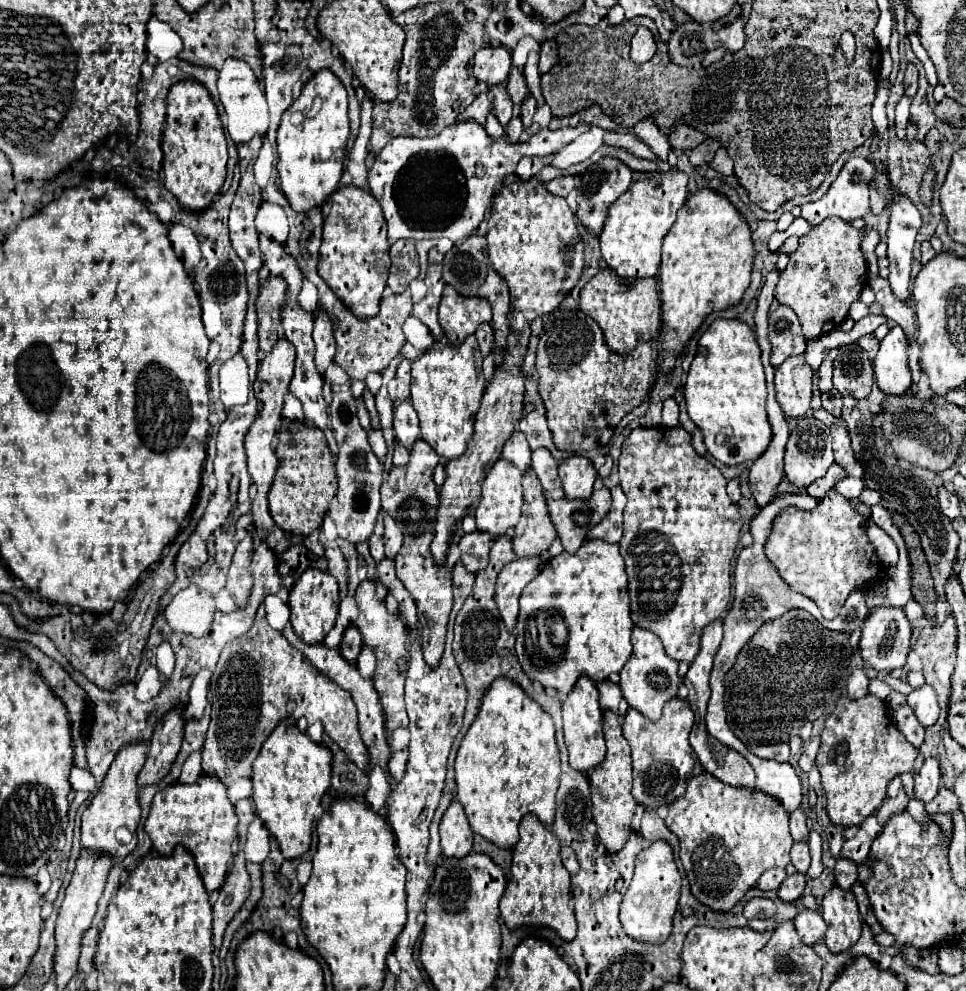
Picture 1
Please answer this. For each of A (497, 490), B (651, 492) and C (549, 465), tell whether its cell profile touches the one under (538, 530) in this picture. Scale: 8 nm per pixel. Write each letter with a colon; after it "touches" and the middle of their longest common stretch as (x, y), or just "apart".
A: touches (522, 503)
B: apart
C: touches (539, 479)

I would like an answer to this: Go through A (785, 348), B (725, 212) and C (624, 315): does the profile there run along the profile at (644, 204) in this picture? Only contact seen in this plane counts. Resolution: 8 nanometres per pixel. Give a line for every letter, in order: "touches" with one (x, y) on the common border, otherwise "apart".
A: apart
B: touches (667, 233)
C: touches (644, 277)

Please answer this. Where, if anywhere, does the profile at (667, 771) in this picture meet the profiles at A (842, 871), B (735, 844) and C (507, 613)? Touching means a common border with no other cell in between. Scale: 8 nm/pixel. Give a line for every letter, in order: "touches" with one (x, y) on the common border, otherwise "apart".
A: apart
B: touches (686, 786)
C: apart

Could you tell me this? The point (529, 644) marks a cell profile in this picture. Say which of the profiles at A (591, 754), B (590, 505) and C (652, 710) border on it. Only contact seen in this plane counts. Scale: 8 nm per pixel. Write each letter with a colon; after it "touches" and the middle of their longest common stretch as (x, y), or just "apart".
A: touches (578, 678)
B: touches (576, 550)
C: touches (631, 651)

